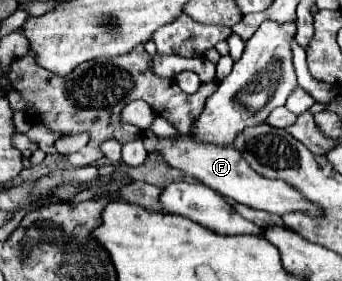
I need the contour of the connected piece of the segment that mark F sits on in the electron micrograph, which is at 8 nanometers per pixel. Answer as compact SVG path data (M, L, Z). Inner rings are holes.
M179 137L175 141L171 139L159 139L157 153L165 157L165 161L171 167L183 169L185 173L191 173L199 183L205 183L207 187L215 189L223 197L229 197L233 201L239 201L251 209L261 209L275 215L285 213L305 213L313 219L323 217L323 209L315 203L311 203L307 197L297 193L293 185L289 185L283 179L267 179L259 175L255 169L249 167L249 163L243 159L243 155L235 147L221 147L221 145L209 145L209 143L197 143L191 137Z

